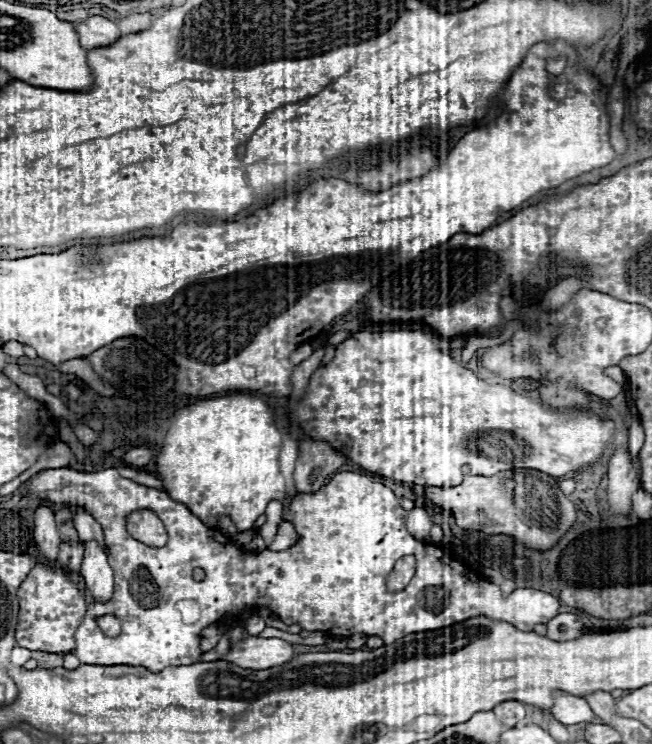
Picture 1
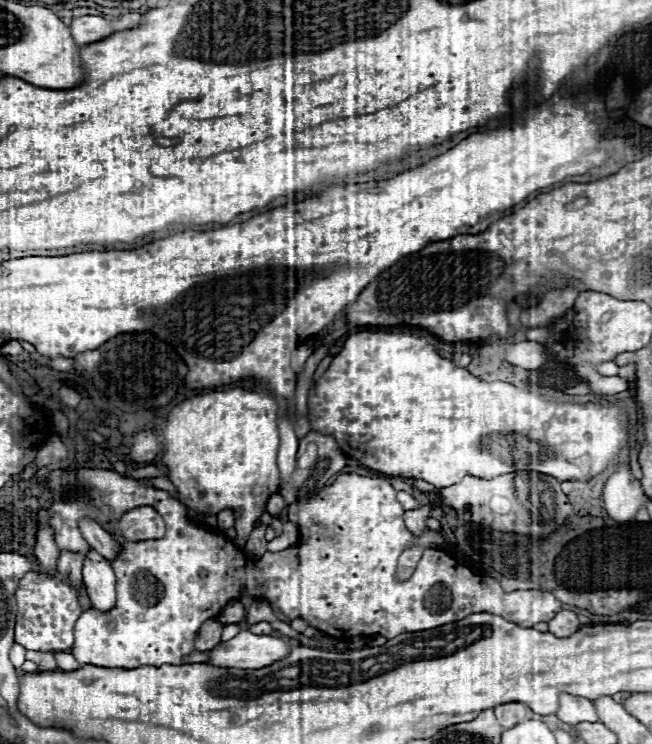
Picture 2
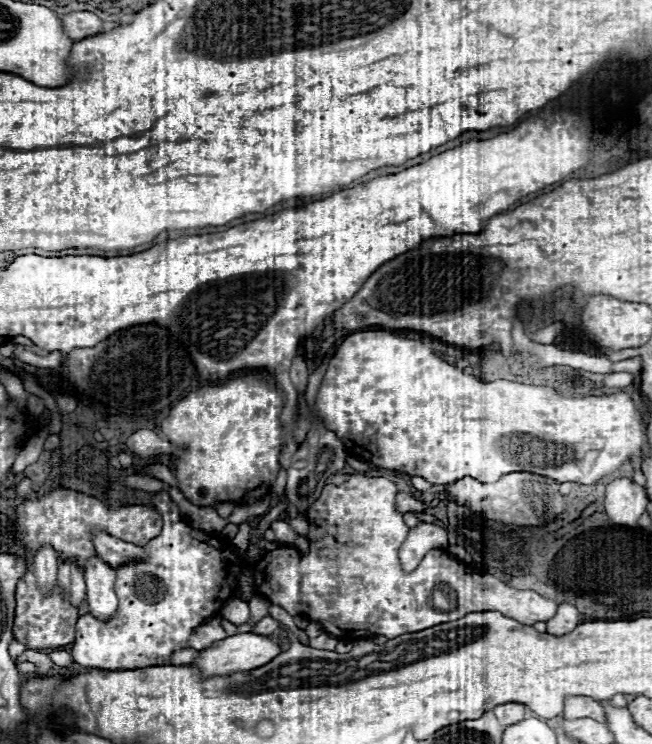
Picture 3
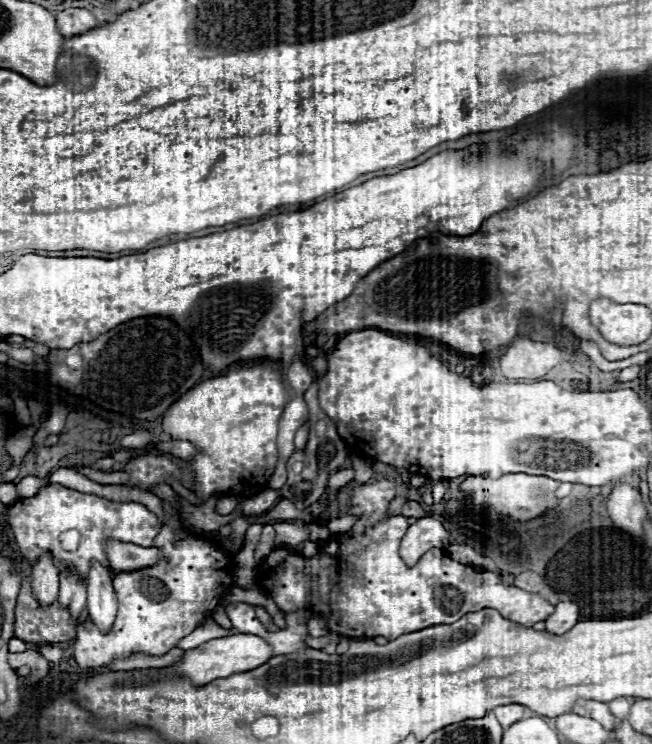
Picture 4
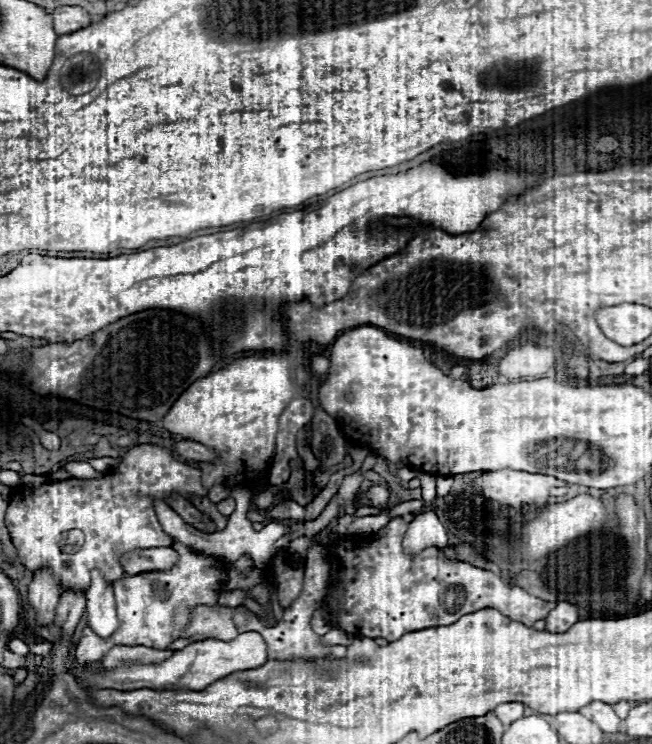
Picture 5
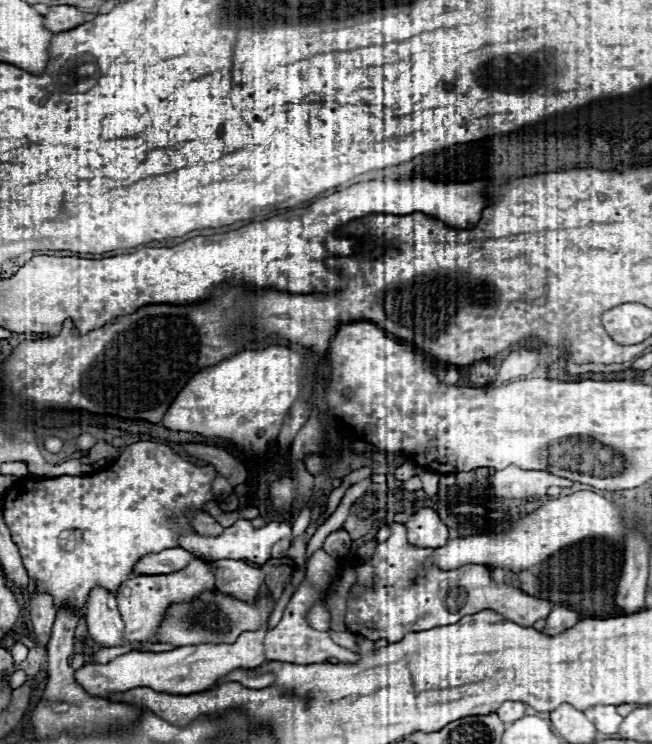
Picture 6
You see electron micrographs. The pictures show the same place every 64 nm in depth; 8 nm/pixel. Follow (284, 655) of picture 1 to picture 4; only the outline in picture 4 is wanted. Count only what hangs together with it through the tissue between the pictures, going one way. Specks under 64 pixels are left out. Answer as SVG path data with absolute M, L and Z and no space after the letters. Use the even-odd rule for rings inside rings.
M232 634L226 638L210 640L198 648L186 650L186 656L172 664L172 674L184 674L188 676L196 686L204 686L206 682L212 682L214 678L226 678L226 674L238 674L238 670L254 670L254 666L262 666L262 662L268 662L274 656L272 646L256 636L256 634Z

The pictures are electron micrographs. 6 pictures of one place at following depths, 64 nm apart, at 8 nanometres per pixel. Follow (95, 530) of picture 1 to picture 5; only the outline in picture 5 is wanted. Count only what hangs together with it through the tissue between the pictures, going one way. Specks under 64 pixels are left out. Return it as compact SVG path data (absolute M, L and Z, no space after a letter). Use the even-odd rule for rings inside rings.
M148 548L148 550L134 550L120 558L122 568L126 574L140 574L150 570L168 570L176 564L178 556L172 548Z

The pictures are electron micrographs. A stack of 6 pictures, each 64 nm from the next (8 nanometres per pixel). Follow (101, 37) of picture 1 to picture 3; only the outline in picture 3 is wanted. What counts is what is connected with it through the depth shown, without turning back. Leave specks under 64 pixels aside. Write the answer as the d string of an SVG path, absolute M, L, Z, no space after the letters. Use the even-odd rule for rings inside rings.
M72 12L62 16L62 26L66 30L66 34L78 42L82 38L88 38L90 34L102 34L104 30L104 22L92 14L92 12Z

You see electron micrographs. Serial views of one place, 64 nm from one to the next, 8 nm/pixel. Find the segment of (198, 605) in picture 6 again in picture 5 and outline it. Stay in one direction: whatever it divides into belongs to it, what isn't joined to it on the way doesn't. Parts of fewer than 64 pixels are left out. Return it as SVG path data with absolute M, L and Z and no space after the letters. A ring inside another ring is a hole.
M196 606L192 610L192 622L186 626L182 638L188 638L192 634L210 634L210 638L214 640L232 640L238 636L238 630L232 622L232 614L234 608L228 606Z

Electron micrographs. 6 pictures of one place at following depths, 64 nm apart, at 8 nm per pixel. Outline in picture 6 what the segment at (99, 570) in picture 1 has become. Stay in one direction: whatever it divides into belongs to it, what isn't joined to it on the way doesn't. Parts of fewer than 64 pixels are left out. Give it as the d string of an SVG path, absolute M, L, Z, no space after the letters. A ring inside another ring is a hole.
M96 586L90 592L90 598L86 602L86 622L88 622L88 632L94 638L94 642L112 648L112 646L148 646L154 652L162 652L162 650L170 650L176 646L168 646L168 644L134 644L134 642L124 642L122 640L122 632L124 632L124 622L118 614L116 608L116 598L114 594L110 594L108 590L102 590L102 586Z

